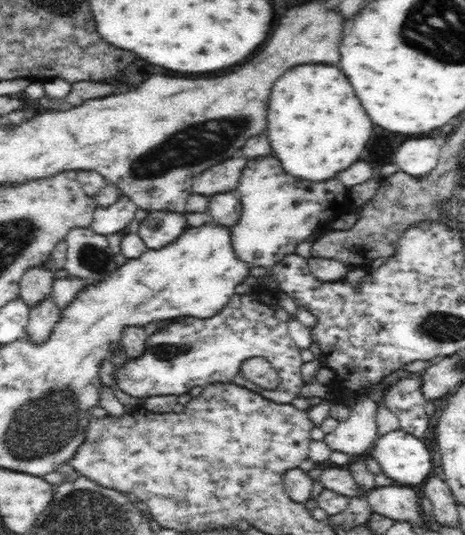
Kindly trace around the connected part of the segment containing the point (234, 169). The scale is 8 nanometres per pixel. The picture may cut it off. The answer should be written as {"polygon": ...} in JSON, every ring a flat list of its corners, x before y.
{"polygon":[[227,159,225,163,206,169,199,177,195,177,192,185,194,193,212,196,218,193,235,192,245,163,245,159]]}

